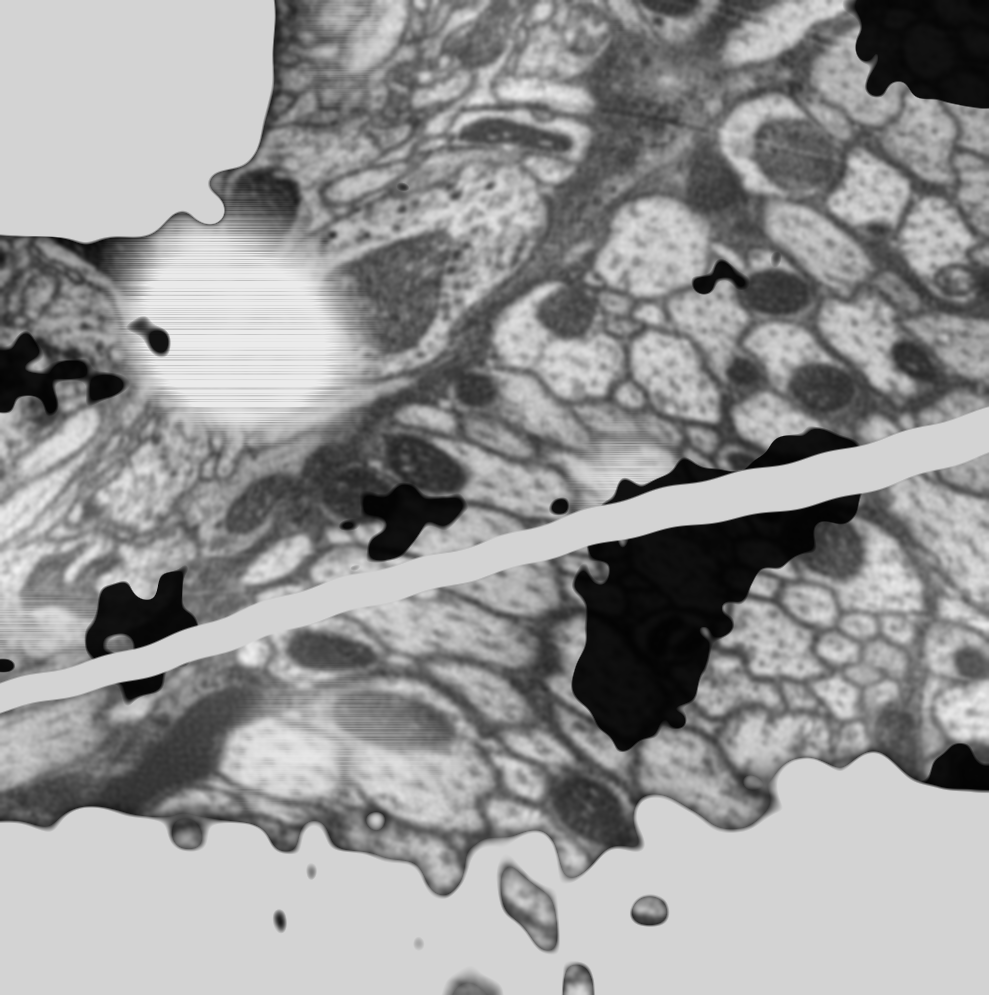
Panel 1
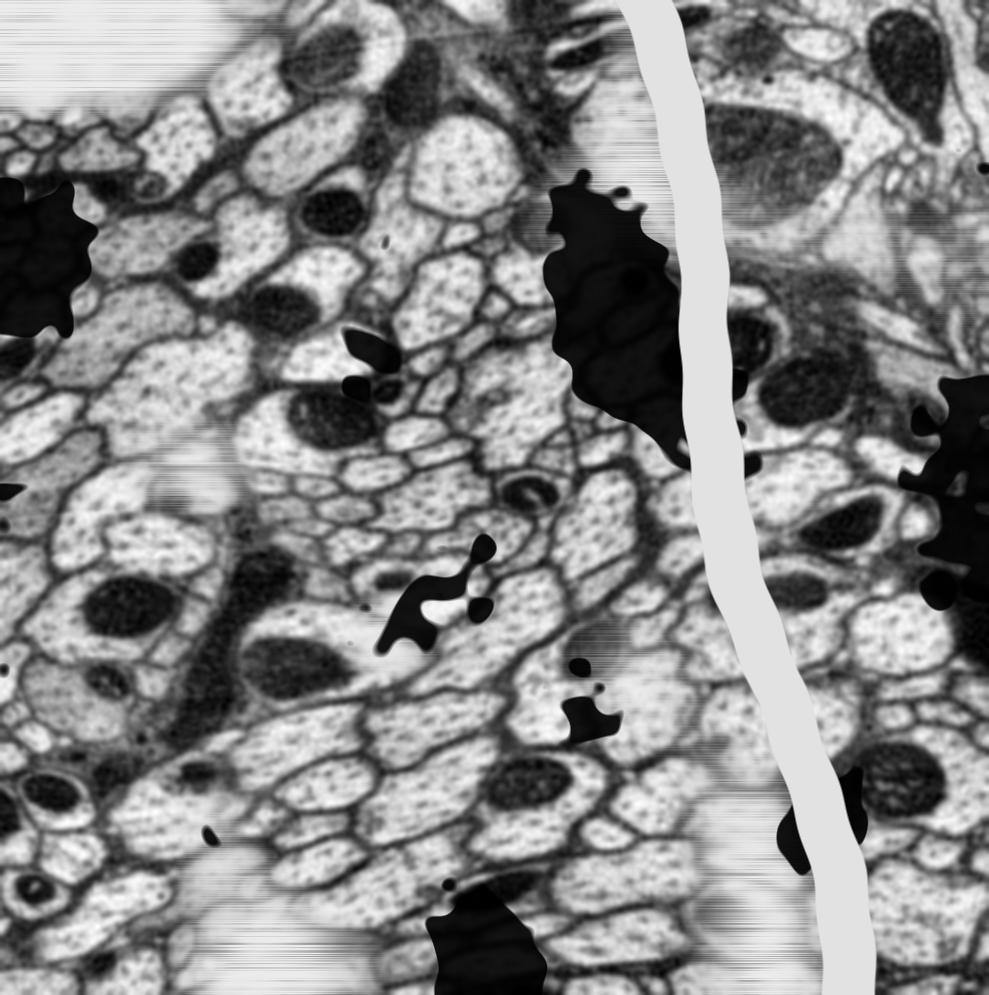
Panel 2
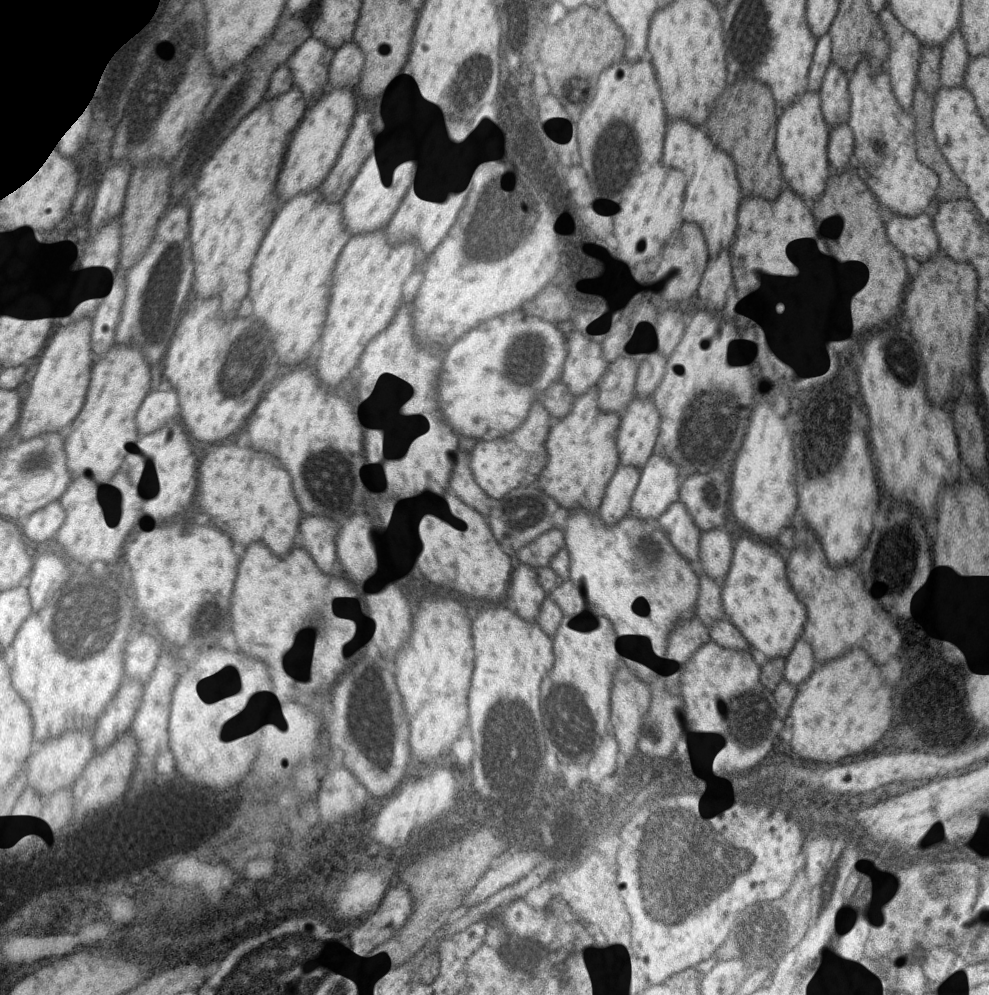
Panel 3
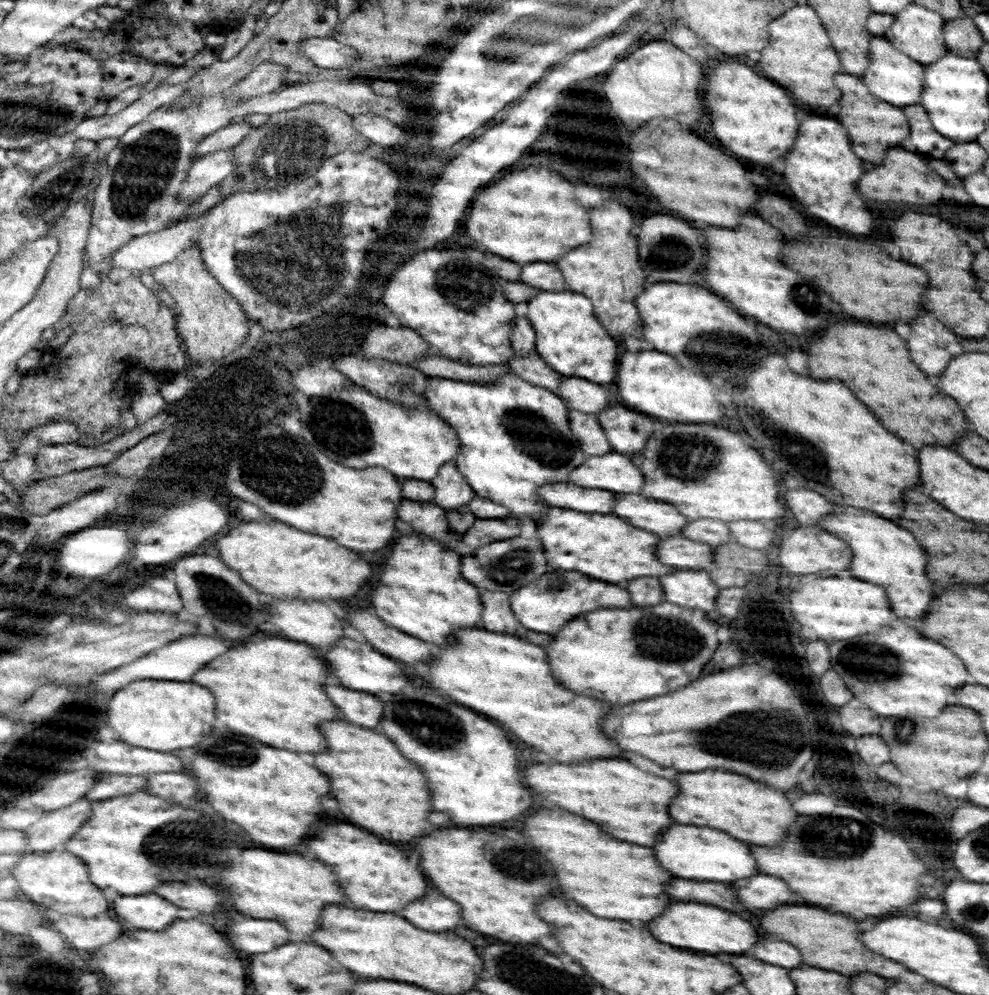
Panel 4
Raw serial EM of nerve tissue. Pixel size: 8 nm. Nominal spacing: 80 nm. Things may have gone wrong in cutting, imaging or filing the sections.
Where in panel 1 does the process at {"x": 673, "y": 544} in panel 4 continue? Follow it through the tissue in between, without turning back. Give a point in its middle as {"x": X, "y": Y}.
{"x": 835, "y": 651}

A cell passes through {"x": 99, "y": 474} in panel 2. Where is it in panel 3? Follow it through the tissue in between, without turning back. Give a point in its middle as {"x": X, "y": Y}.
{"x": 712, "y": 196}

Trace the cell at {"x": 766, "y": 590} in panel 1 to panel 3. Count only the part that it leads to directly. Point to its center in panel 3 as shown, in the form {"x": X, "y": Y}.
{"x": 620, "y": 488}

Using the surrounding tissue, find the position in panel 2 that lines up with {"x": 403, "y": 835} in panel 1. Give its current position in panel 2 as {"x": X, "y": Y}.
{"x": 746, "y": 696}

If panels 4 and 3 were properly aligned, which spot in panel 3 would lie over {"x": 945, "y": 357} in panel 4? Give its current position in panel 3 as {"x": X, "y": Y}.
{"x": 909, "y": 228}

